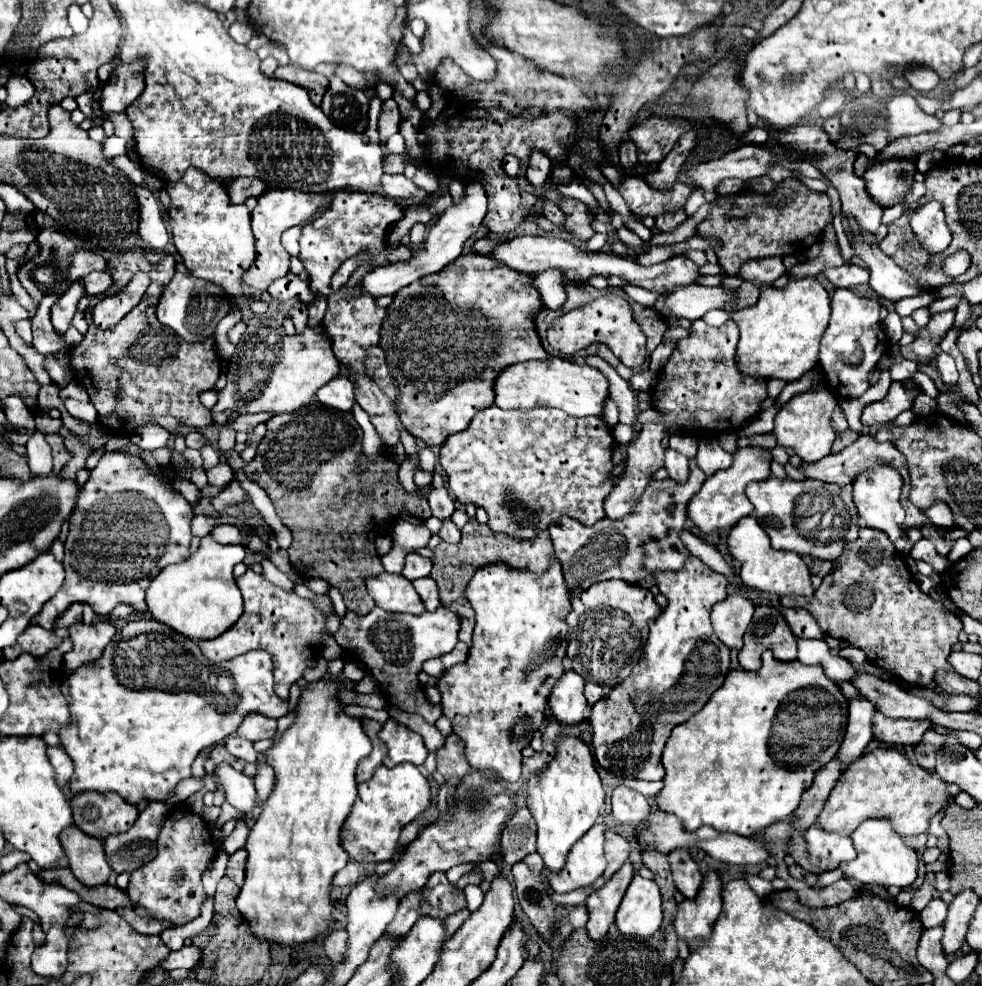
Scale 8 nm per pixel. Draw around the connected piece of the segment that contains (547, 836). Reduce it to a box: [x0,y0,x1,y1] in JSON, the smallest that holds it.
[526,736,604,872]

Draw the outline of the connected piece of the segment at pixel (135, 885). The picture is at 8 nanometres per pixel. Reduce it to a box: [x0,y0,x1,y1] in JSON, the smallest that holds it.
[126,808,216,926]

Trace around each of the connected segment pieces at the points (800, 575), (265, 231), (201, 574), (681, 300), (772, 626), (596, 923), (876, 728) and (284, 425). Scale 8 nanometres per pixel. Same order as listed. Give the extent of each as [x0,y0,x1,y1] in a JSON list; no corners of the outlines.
[[728,516,814,596],[244,190,328,290],[148,534,246,640],[660,284,736,320],[738,606,796,670],[586,862,634,940],[872,712,930,746],[244,404,432,614]]

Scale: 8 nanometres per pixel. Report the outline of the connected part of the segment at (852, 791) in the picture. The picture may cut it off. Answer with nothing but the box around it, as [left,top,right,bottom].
[816,748,948,838]

